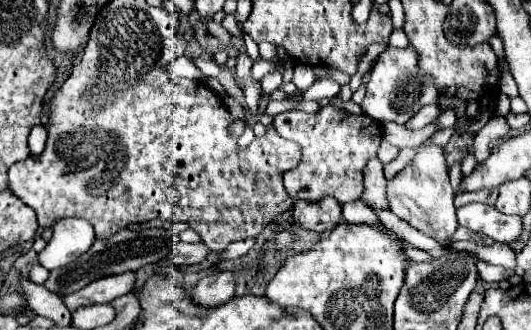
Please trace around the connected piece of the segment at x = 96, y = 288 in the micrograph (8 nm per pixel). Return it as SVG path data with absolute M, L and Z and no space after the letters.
M126 271L122 275L102 277L98 281L92 281L84 289L64 297L64 303L70 311L76 311L78 307L94 305L94 303L110 303L116 297L130 293L134 289L134 281L136 281L136 273L132 271Z

